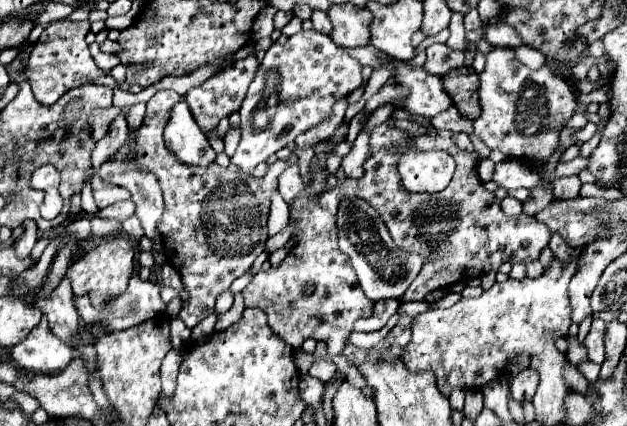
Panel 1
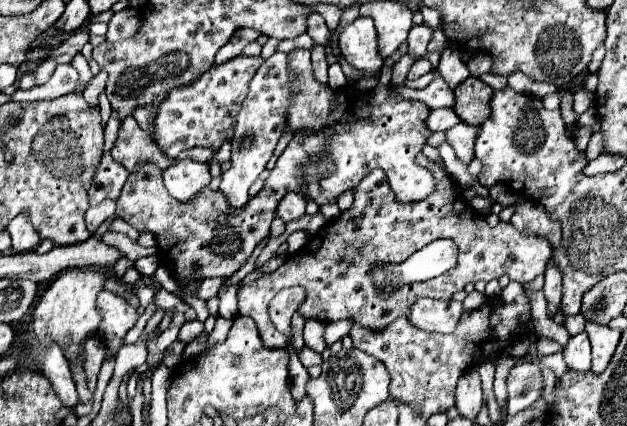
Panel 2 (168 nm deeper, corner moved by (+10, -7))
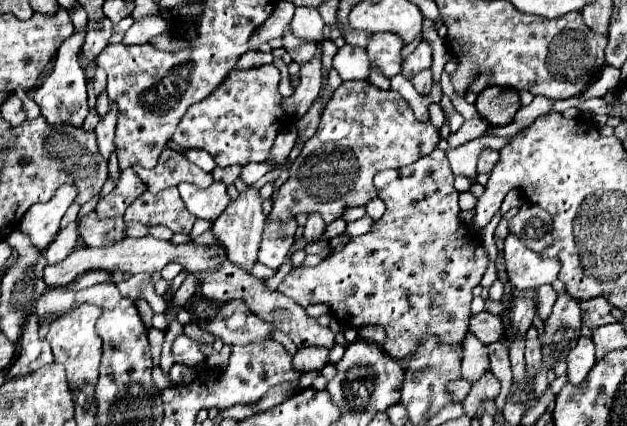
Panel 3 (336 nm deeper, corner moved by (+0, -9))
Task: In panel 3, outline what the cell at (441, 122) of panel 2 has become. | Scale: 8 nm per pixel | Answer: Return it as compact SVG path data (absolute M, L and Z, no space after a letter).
M482 118L464 120L464 124L458 128L458 132L452 132L448 136L448 142L450 142L450 146L460 146L460 144L464 144L468 140L474 140L474 138L482 136L486 128L488 128L488 122L482 120Z

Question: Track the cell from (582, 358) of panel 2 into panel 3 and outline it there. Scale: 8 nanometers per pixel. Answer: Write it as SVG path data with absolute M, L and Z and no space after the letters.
M580 336L578 346L568 354L568 380L572 384L580 384L588 370L594 366L596 358L594 358L594 340Z

